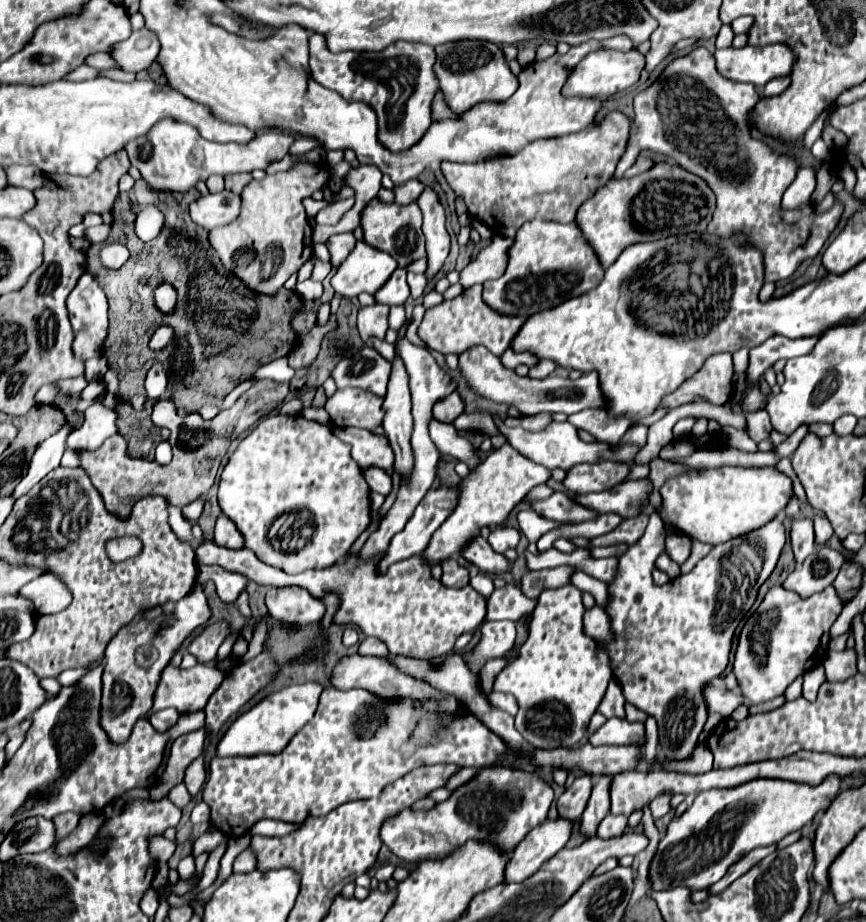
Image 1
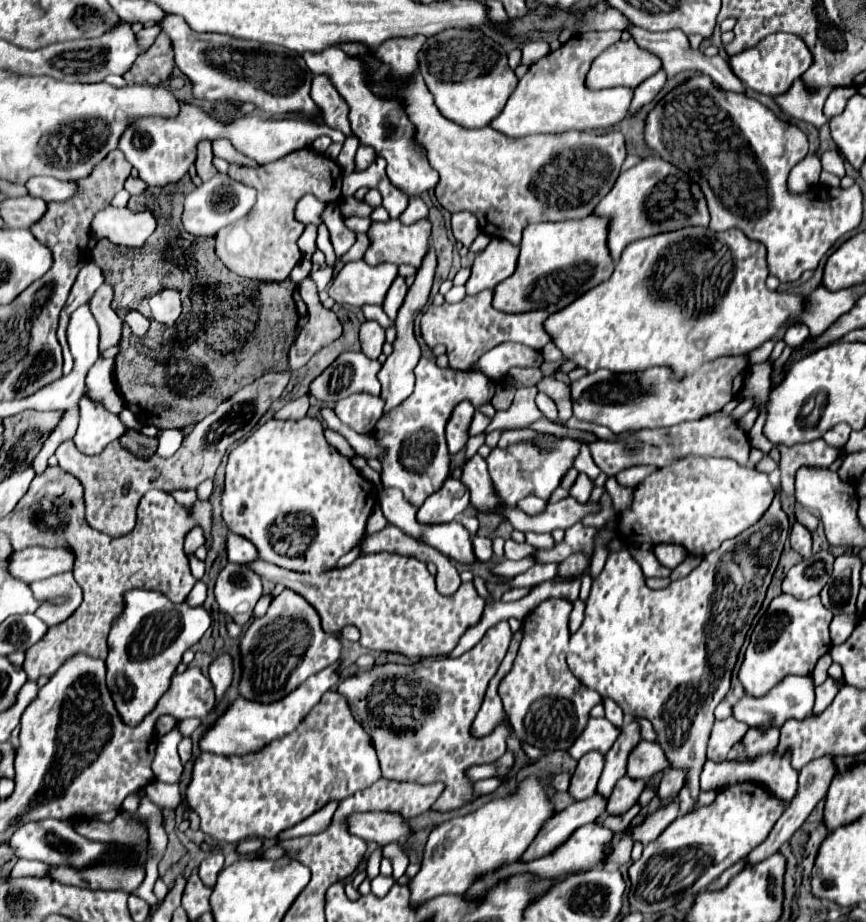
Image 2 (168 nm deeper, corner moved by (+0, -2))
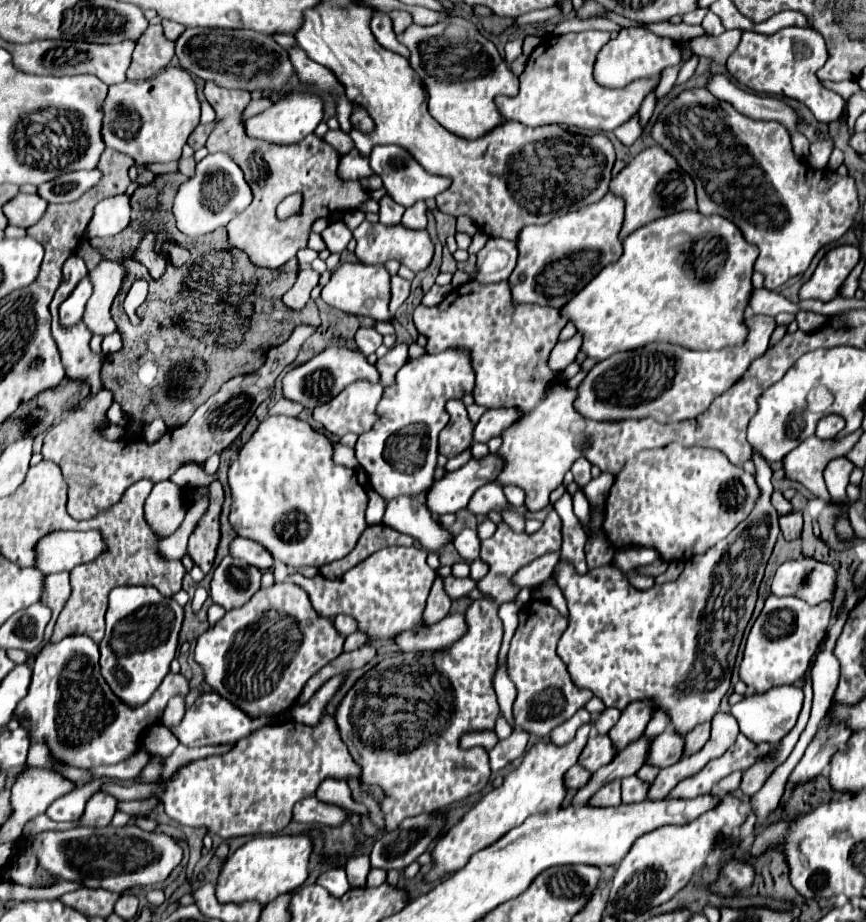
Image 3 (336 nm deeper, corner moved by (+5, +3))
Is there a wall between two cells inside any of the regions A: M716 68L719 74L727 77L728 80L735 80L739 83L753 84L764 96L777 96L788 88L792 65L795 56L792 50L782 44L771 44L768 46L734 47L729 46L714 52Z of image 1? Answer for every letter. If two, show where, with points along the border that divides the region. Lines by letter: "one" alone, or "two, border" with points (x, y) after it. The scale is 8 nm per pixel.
A: two, border (787, 75), (779, 75), (772, 78), (760, 91)

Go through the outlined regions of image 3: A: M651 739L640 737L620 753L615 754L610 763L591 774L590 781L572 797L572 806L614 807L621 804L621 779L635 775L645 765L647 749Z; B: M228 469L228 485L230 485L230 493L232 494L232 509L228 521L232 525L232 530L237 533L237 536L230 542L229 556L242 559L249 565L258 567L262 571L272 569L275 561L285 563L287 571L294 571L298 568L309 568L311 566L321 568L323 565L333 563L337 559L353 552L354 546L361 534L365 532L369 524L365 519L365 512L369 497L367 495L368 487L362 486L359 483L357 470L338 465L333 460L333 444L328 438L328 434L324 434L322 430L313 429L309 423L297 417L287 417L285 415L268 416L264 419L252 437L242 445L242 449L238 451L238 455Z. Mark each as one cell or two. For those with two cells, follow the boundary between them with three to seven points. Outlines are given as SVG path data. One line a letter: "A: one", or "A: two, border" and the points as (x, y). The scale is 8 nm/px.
A: two, border (620, 780), (614, 779), (604, 784), (589, 799), (589, 803)
B: two, border (237, 536), (255, 540), (270, 554), (274, 561)

